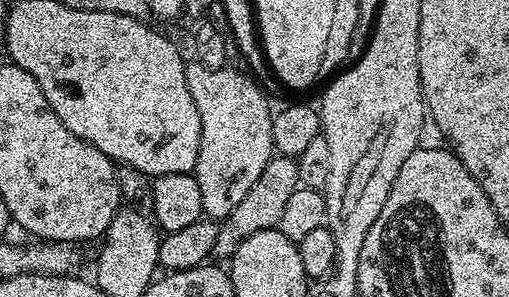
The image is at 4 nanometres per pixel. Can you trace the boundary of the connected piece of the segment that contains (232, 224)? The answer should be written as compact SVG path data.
M276 155L272 158L266 165L266 169L262 169L262 177L258 177L258 181L254 181L254 185L250 185L246 197L242 197L242 201L238 201L234 213L230 213L222 220L222 226L216 238L215 258L224 259L220 261L231 260L232 254L236 252L238 245L246 237L250 237L254 233L277 230L286 204L290 202L290 197L294 197L296 188L299 186L301 186L301 182L296 161L285 155Z

